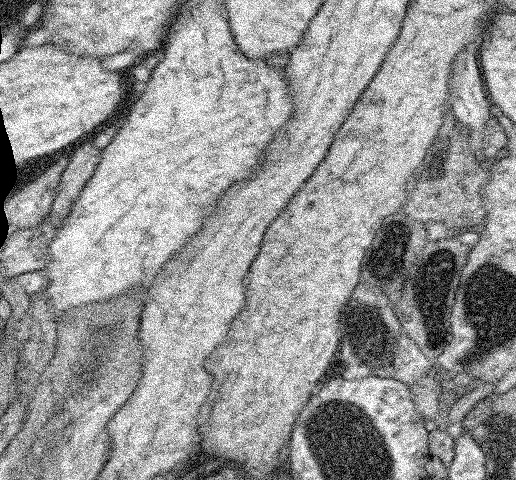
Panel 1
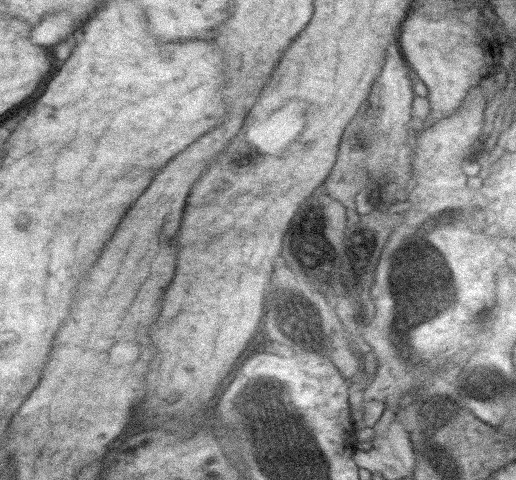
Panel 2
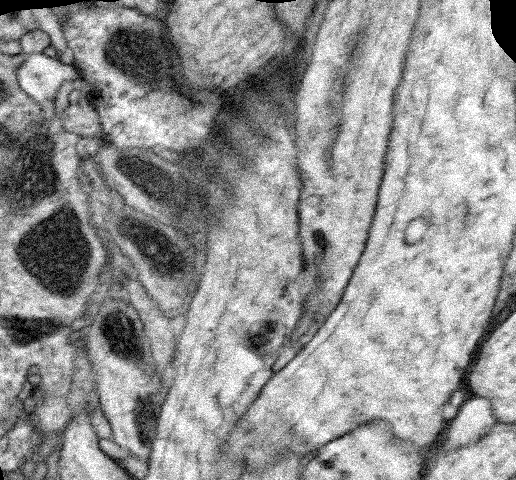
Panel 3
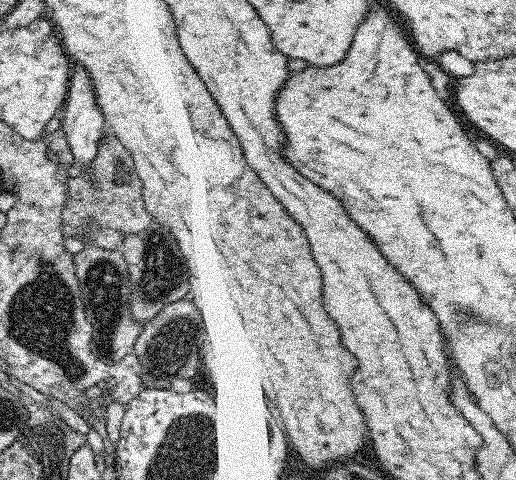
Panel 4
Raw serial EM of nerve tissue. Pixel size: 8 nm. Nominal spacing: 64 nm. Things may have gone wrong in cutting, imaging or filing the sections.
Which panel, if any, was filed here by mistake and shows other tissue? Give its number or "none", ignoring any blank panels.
none

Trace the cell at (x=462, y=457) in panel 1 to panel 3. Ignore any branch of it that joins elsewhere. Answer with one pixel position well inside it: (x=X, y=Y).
(x=41, y=75)

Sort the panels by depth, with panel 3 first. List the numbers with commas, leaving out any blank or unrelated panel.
3, 2, 4, 1

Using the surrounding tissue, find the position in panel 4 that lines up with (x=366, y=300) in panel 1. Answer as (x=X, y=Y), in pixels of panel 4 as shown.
(x=180, y=310)

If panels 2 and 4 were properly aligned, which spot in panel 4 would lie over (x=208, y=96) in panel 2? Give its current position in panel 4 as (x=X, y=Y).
(x=283, y=128)

